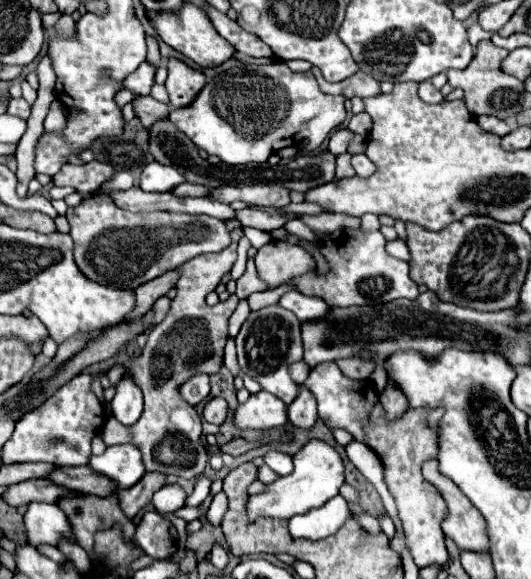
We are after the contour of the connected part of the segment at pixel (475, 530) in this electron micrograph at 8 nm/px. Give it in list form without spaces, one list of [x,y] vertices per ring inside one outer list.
[[[428,459],[422,465],[422,475],[430,485],[434,485],[438,489],[438,493],[446,501],[448,513],[442,521],[444,535],[454,539],[454,543],[460,549],[488,551],[488,537],[486,537],[486,529],[484,529],[484,517],[480,517],[480,511],[476,511],[476,507],[458,489],[458,485],[438,471],[438,461]]]

